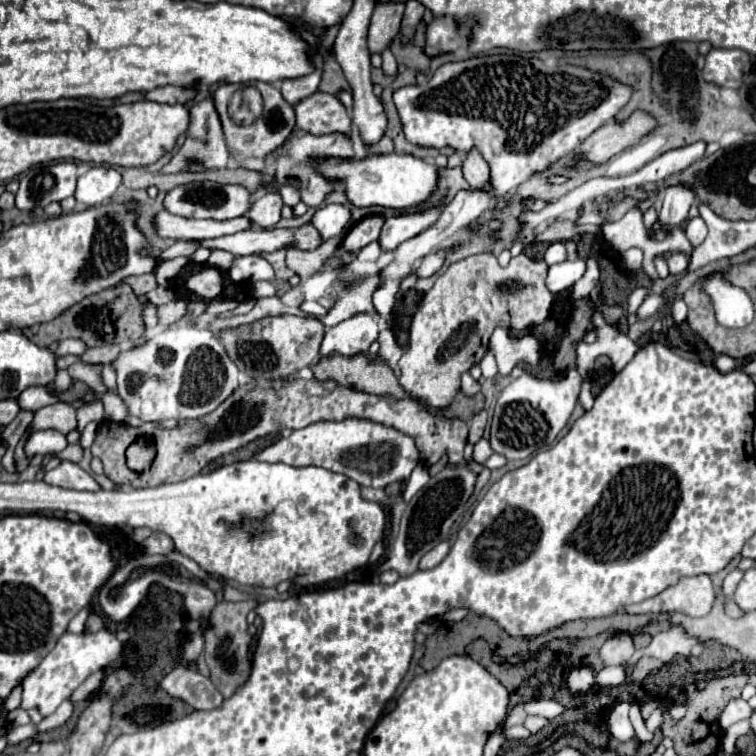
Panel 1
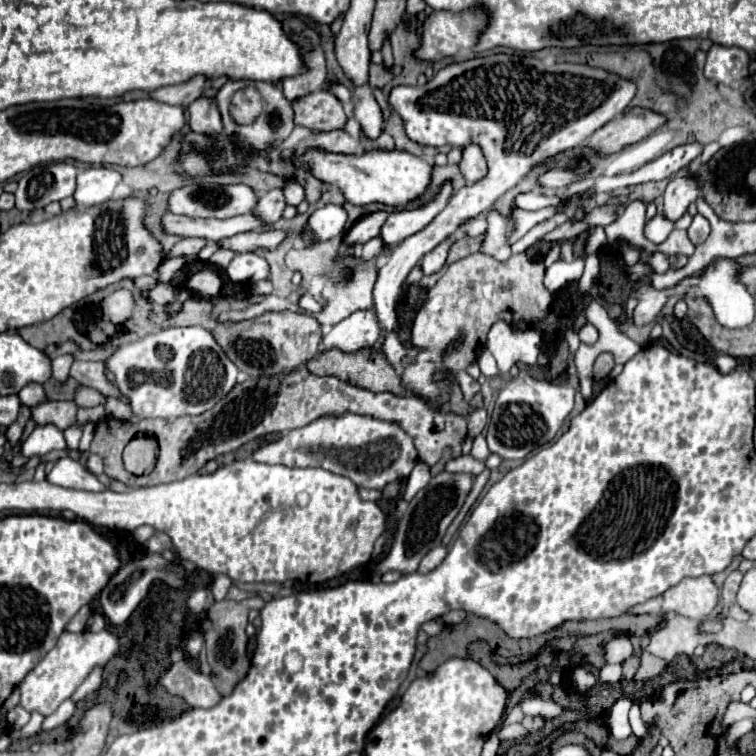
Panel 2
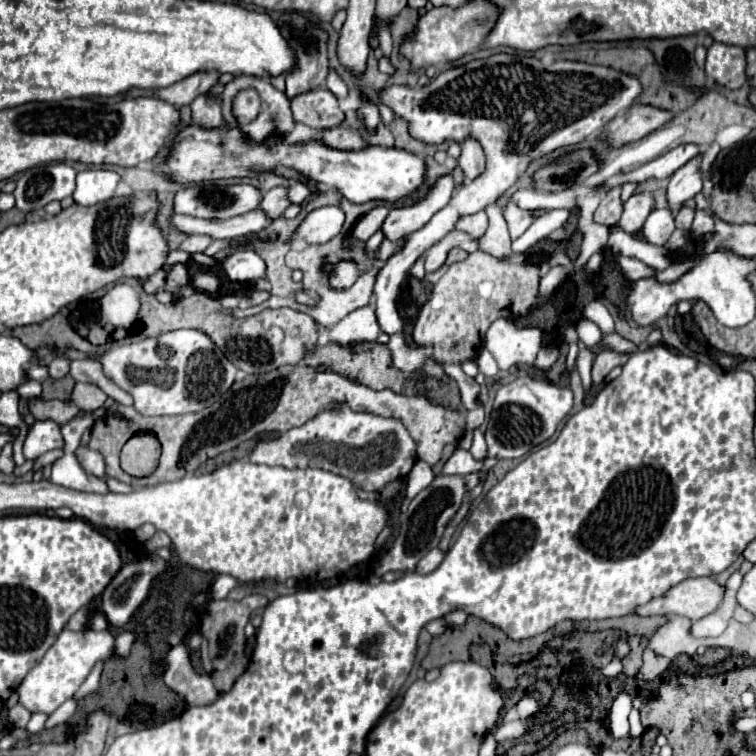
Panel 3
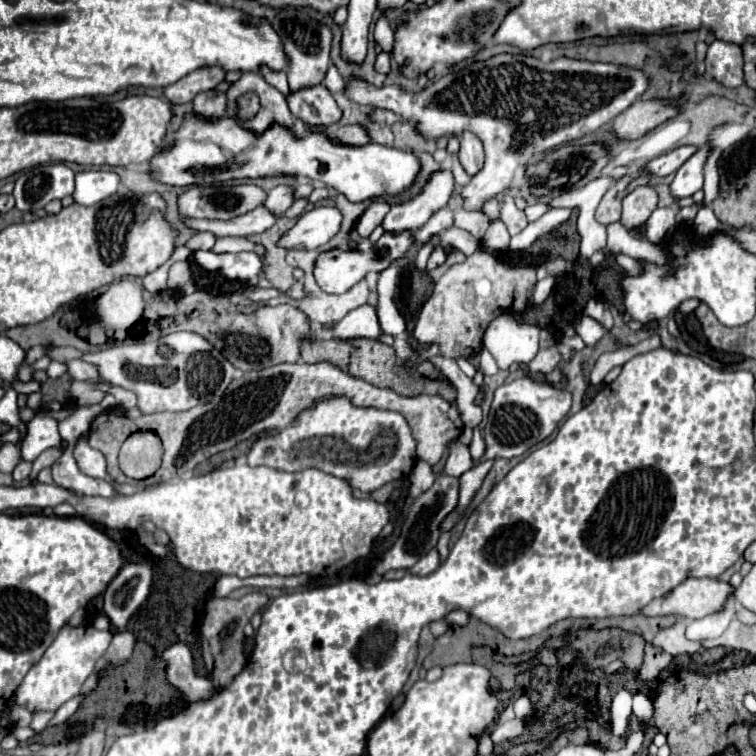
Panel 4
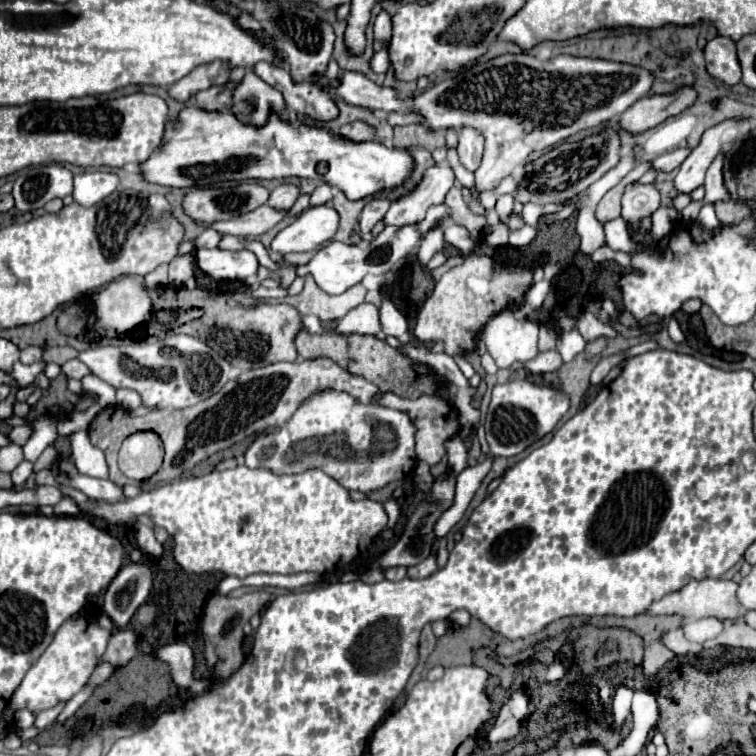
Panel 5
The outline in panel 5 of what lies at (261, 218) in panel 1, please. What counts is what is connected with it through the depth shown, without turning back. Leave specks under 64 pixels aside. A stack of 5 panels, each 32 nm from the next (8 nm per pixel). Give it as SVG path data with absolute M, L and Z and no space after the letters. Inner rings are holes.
M282 184L278 188L272 190L272 196L268 198L268 206L272 208L280 208L280 210L288 210L296 198L298 198L298 186L292 186L292 184Z

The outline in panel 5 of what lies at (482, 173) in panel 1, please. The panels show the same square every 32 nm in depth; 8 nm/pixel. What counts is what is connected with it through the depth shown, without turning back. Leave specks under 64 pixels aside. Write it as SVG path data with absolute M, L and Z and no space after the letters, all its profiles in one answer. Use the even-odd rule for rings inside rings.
M460 128L458 132L458 156L460 162L466 170L476 172L482 160L482 150L484 150L484 140L478 130L474 128Z

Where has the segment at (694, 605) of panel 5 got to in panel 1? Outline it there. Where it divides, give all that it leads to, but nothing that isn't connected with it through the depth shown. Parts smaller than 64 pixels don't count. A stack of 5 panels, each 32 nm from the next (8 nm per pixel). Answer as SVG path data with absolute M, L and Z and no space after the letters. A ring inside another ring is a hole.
M706 574L680 578L664 592L642 600L640 604L624 606L628 614L660 614L660 612L686 612L688 616L704 616L714 604L714 586Z

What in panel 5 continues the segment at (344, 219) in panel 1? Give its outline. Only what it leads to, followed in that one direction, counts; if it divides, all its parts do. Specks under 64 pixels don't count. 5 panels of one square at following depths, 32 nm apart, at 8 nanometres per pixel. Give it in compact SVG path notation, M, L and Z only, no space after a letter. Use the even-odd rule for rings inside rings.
M328 204L308 208L296 216L288 228L276 234L272 248L284 254L298 250L316 250L336 234L338 222L338 212Z

